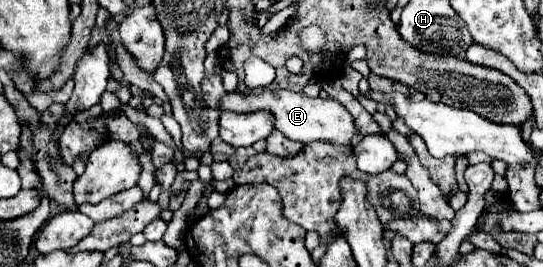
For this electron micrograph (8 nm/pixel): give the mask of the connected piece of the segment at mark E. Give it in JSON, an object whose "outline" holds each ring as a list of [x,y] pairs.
{"outline":[[[263,90],[257,96],[245,96],[241,92],[227,92],[225,98],[219,104],[225,112],[239,112],[239,114],[251,114],[257,110],[267,110],[273,114],[275,122],[273,126],[283,132],[289,140],[297,140],[303,144],[325,140],[325,142],[337,142],[337,144],[351,144],[355,136],[355,124],[353,116],[345,110],[343,104],[337,100],[323,100],[323,98],[311,98],[305,92],[291,92],[291,90]]]}

